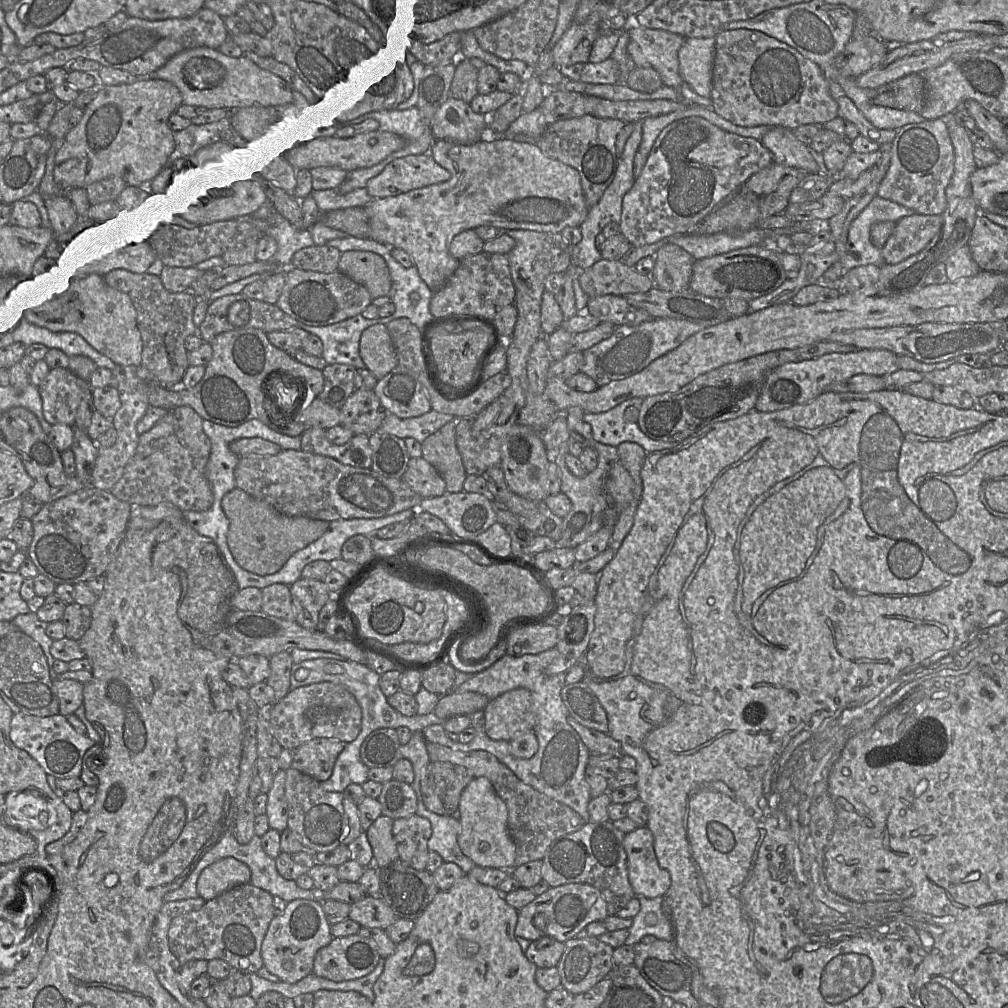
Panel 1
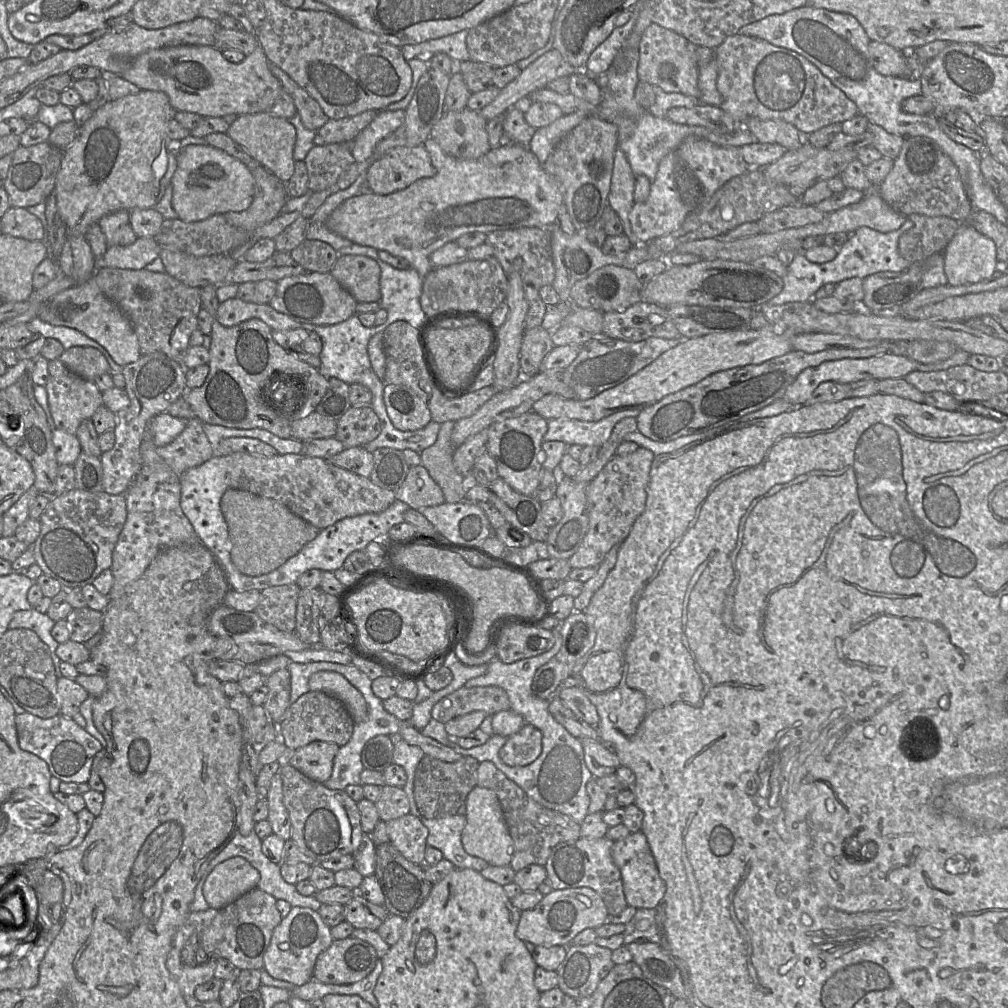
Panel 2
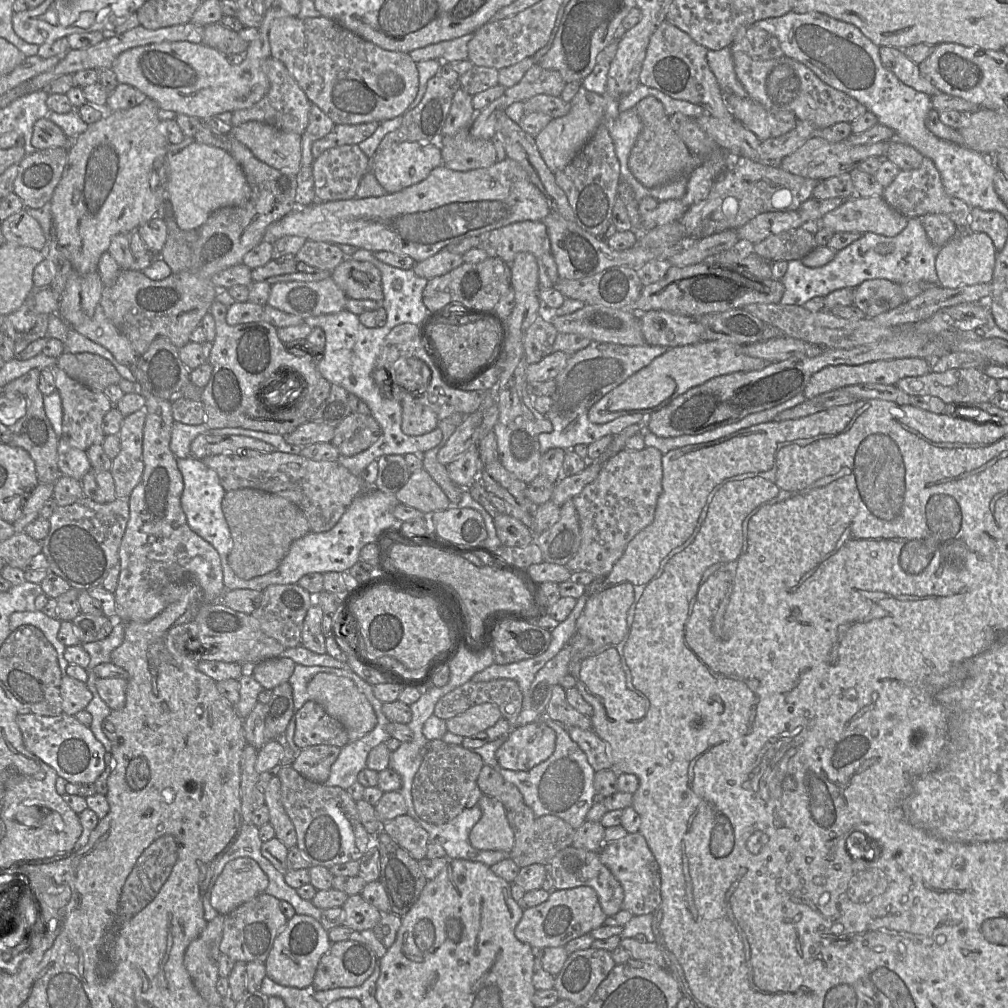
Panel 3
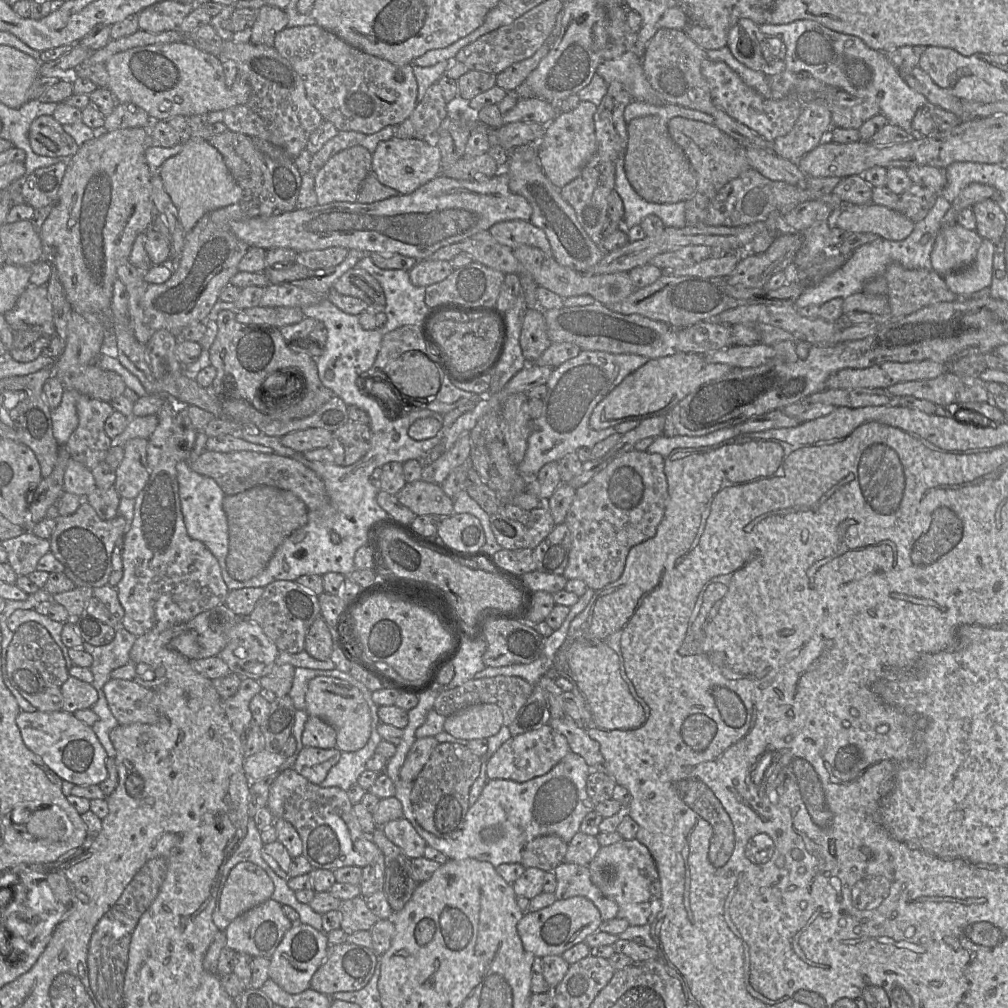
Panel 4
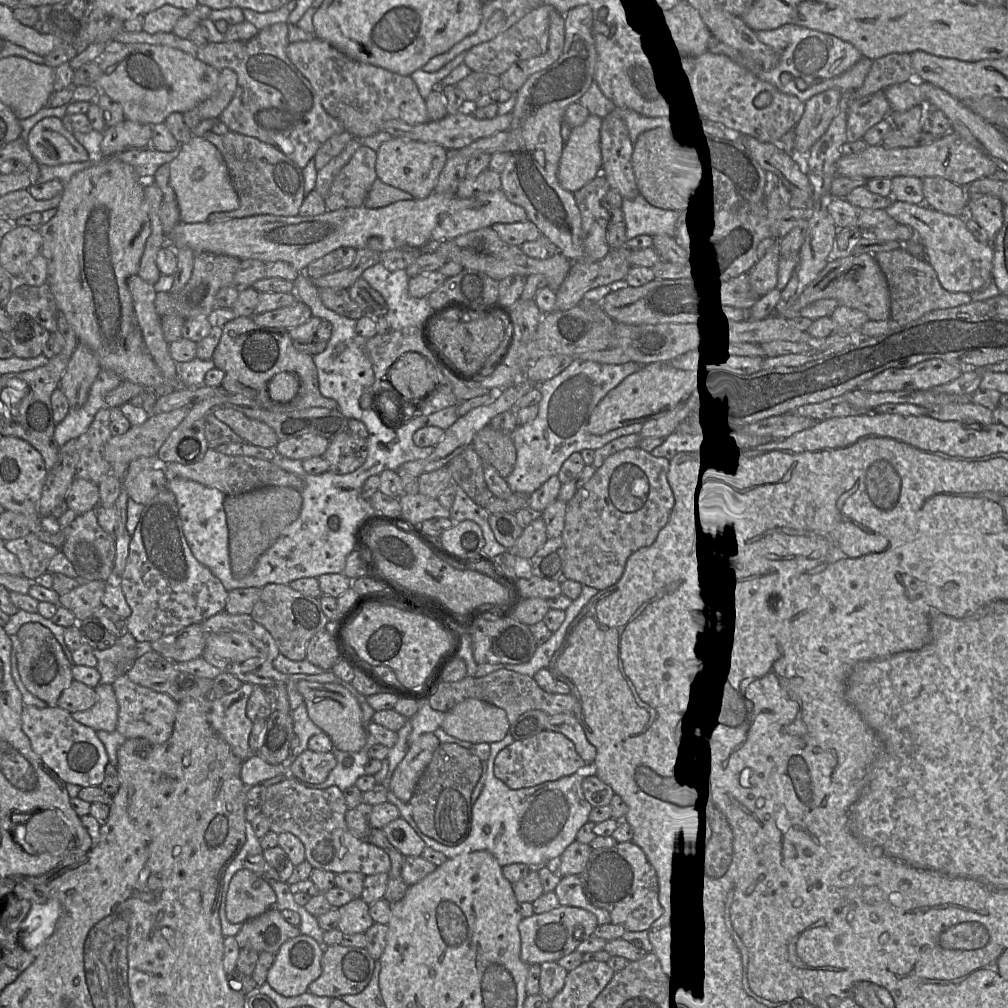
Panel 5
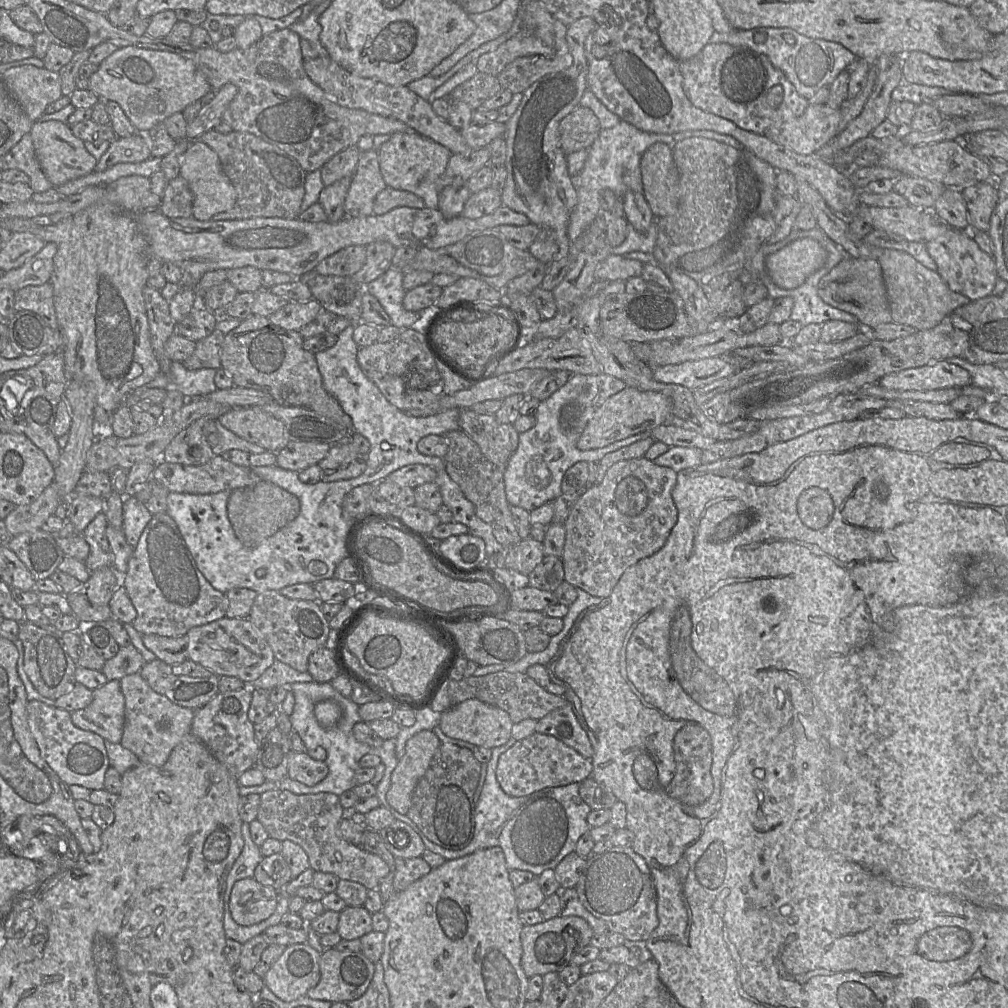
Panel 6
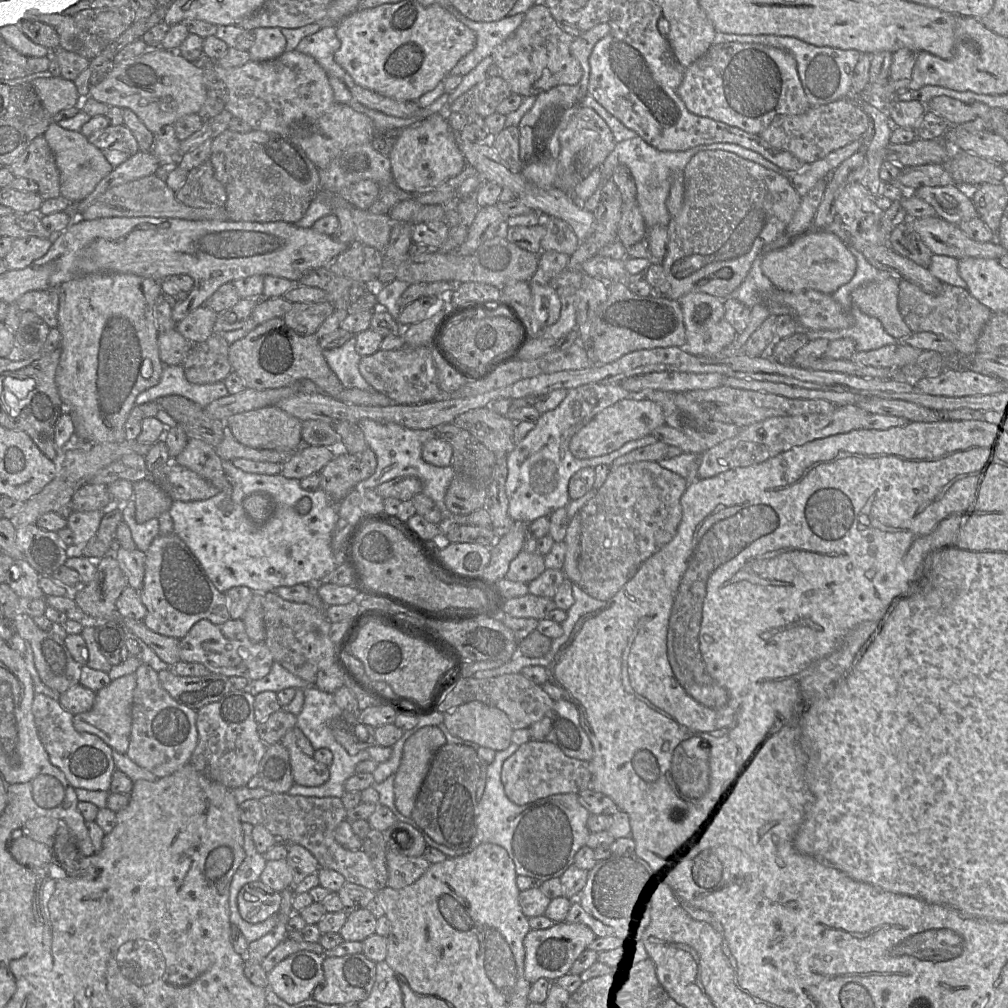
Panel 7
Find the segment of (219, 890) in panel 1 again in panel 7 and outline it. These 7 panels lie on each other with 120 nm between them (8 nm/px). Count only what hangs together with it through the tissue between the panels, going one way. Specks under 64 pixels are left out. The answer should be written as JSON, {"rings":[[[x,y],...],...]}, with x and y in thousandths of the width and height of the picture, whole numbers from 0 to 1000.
{"rings":[[[258,873],[242,878],[235,891],[240,912],[248,917],[256,917],[276,905],[279,886],[270,883]]]}

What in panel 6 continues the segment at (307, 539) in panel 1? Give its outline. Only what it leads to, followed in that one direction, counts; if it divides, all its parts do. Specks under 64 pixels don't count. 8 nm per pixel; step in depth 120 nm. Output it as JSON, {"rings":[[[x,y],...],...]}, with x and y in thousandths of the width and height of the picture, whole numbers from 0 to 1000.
{"rings":[[[256,477],[247,483],[231,486],[225,498],[225,511],[234,534],[250,544],[272,531],[298,508],[298,497],[290,489],[268,477]]]}

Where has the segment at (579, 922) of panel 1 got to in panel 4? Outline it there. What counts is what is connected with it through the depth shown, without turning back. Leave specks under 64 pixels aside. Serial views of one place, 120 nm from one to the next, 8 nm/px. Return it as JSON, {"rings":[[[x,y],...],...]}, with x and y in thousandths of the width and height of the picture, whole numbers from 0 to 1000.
{"rings":[[[570,889],[552,893],[548,898],[532,905],[520,905],[514,915],[513,925],[520,941],[531,949],[557,948],[567,938],[578,935],[582,929],[594,924],[598,913],[592,900],[581,890]]]}

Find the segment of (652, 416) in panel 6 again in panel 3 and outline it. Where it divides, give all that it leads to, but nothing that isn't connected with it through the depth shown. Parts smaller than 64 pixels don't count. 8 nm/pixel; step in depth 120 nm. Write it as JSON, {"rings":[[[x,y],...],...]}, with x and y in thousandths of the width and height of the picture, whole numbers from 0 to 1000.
{"rings":[[[699,337],[664,345],[643,363],[631,369],[591,399],[583,408],[583,416],[589,421],[600,421],[617,413],[631,411],[644,413],[662,403],[685,385],[705,375],[732,368],[752,367],[765,360],[740,352],[736,349],[736,343],[712,337]]]}

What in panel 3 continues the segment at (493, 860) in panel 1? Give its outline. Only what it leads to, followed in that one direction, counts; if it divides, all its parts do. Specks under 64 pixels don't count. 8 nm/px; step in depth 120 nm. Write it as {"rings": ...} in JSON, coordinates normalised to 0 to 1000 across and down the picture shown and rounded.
{"rings":[[[478,789],[473,799],[478,809],[465,826],[469,841],[479,844],[506,846],[510,840],[507,822],[499,798],[489,791]]]}

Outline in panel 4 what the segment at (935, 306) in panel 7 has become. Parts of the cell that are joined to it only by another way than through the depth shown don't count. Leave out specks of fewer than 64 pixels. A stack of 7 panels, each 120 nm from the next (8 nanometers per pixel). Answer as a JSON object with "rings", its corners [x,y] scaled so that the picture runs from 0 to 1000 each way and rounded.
{"rings":[[[891,260],[883,261],[877,276],[881,284],[882,311],[887,314],[903,313],[933,300],[950,297],[926,267],[900,267]]]}

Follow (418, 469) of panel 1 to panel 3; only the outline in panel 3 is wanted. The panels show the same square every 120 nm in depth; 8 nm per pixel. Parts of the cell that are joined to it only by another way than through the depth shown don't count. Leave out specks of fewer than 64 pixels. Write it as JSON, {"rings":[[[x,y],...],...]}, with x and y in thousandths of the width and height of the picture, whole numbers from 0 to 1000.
{"rings":[[[421,465],[409,469],[404,479],[393,488],[392,493],[396,499],[421,510],[429,510],[447,503],[439,486]]]}

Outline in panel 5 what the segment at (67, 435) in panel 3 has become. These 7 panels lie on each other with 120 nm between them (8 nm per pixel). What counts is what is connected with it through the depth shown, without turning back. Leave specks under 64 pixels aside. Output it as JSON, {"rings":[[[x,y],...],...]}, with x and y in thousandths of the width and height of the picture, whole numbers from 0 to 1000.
{"rings":[[[109,404],[99,406],[88,425],[77,435],[78,457],[75,473],[95,481],[101,473],[109,469],[109,459],[101,452],[101,446],[111,434],[108,427]]]}

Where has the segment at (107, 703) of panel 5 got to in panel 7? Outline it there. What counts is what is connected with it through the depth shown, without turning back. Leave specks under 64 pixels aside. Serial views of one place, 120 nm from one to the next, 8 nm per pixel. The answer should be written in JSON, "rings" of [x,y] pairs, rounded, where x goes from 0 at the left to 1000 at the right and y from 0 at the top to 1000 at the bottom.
{"rings":[[[135,670],[121,671],[94,688],[90,704],[72,709],[72,720],[77,726],[86,726],[97,730],[111,745],[125,748],[130,728],[132,687],[135,682]]]}

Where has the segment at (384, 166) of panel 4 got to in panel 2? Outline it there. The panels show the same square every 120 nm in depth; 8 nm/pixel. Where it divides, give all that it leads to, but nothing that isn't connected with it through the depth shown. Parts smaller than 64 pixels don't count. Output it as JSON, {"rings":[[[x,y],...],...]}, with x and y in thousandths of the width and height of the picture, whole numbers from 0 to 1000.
{"rings":[[[420,144],[393,145],[365,167],[363,182],[370,191],[385,193],[433,171]]]}

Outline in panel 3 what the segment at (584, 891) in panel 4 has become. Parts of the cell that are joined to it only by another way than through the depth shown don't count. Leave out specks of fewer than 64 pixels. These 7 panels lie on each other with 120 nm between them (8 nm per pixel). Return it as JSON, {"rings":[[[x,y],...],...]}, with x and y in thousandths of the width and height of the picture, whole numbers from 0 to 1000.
{"rings":[[[563,839],[550,849],[544,859],[544,865],[549,871],[552,883],[574,879],[587,880],[592,885],[596,901],[602,910],[609,909],[617,902],[619,883],[606,864],[596,855],[594,845]]]}

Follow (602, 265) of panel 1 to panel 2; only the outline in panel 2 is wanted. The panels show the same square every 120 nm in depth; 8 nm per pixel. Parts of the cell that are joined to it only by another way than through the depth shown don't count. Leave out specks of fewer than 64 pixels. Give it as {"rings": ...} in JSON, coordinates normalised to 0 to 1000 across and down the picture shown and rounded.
{"rings":[[[605,262],[572,279],[566,287],[566,297],[576,306],[618,310],[636,299],[637,286],[629,268]]]}

